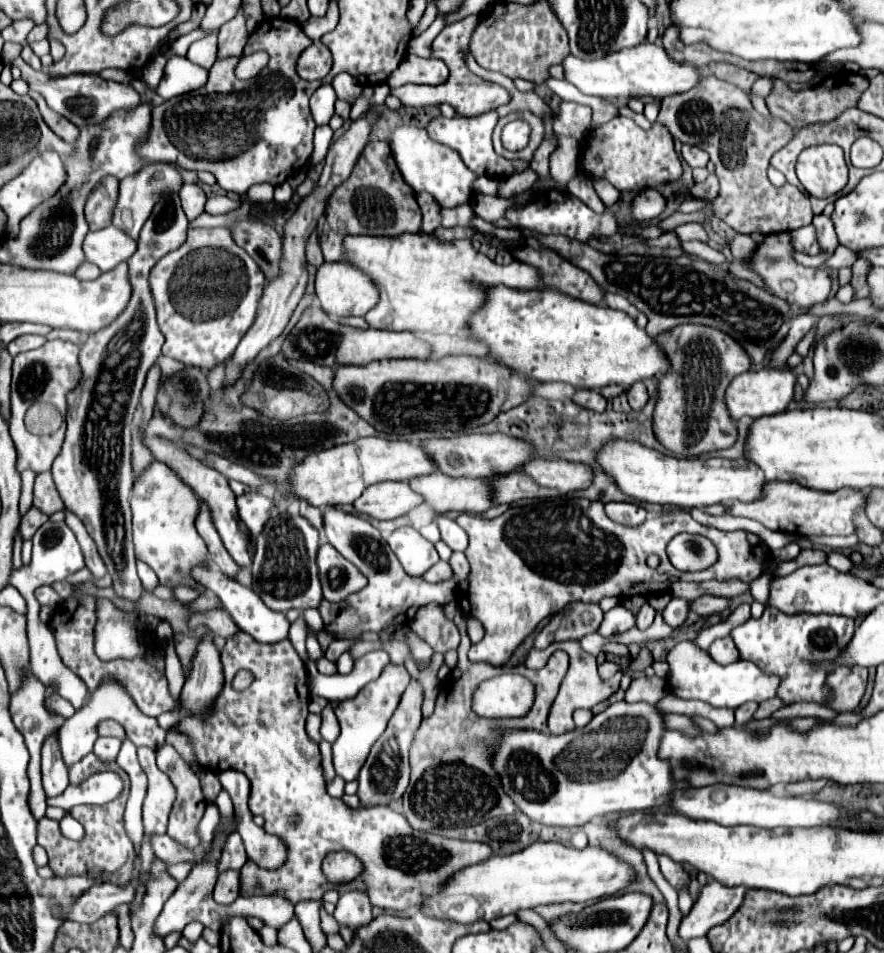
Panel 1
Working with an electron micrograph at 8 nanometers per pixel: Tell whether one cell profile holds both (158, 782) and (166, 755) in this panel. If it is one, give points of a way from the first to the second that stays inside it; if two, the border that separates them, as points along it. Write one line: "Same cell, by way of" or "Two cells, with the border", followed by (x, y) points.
Two cells, with the border (156, 751), (156, 763), (159, 770), (162, 770), (169, 776), (173, 786), (176, 788), (176, 800), (168, 819), (166, 833)

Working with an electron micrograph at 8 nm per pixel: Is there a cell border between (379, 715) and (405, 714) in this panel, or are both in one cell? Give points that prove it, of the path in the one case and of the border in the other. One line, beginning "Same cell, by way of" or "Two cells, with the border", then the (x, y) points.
Two cells, with the border (357, 779), (362, 765), (367, 761), (367, 756), (369, 756), (373, 744), (387, 729), (389, 720), (398, 708), (403, 692), (405, 692), (412, 679)

